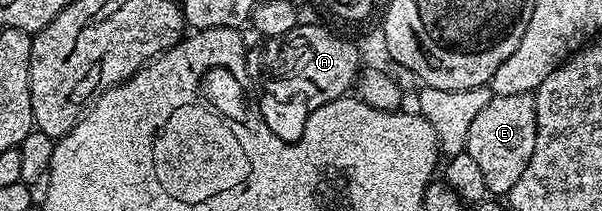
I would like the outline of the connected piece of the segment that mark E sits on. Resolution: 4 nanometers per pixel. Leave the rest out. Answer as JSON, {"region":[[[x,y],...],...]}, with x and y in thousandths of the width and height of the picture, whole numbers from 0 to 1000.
{"region":[[[884,436],[821,450],[816,488],[796,526],[796,550],[782,578],[772,720],[789,754],[796,810],[802,810],[806,891],[814,919],[844,924],[849,886],[862,867],[862,829],[875,810],[882,716],[889,716],[890,635],[892,483]]]}

